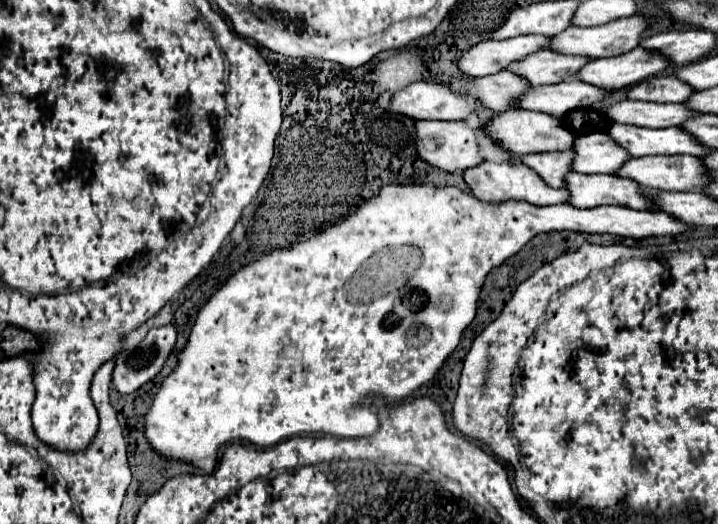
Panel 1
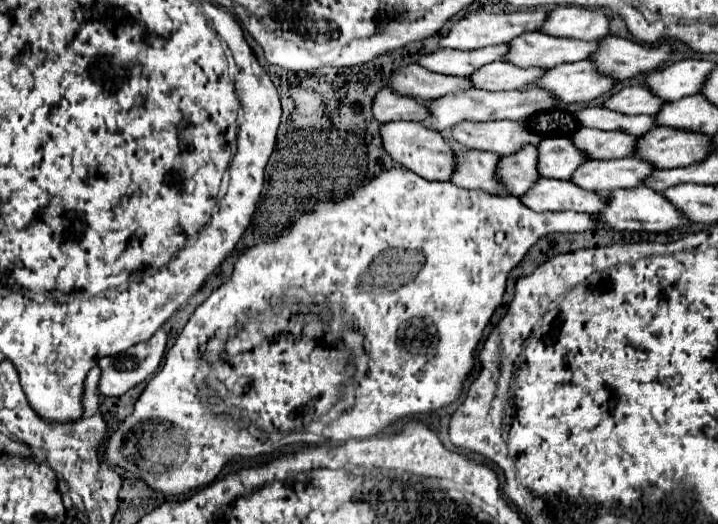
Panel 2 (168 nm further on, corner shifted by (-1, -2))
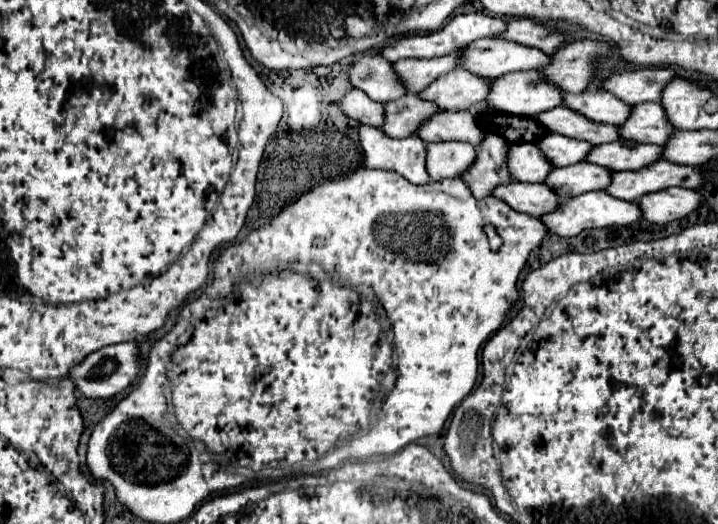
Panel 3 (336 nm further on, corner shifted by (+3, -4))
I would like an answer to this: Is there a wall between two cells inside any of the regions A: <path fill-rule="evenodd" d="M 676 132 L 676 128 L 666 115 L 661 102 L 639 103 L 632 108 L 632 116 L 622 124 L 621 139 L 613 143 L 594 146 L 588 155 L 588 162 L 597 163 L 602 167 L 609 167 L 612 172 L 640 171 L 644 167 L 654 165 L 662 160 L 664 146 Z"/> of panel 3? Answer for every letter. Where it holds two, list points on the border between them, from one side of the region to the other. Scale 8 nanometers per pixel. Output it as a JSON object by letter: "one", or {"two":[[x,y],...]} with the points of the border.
{"A":{"two":[[621,138],[637,142],[650,142],[662,146]]}}

